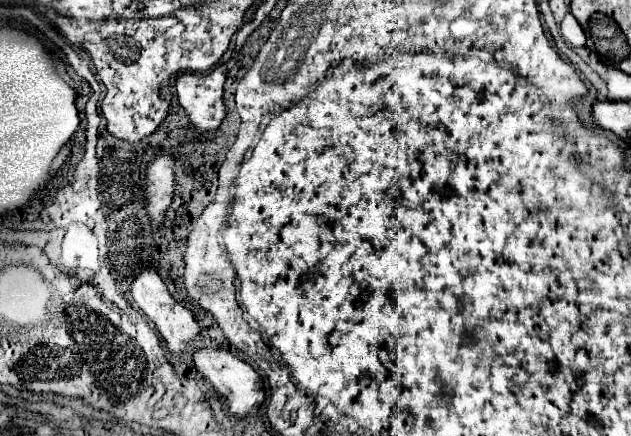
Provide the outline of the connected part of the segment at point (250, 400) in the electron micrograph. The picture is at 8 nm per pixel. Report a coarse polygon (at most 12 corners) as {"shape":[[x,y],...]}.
{"shape":[[220,345],[192,353],[196,369],[240,419],[264,401],[258,373]]}

